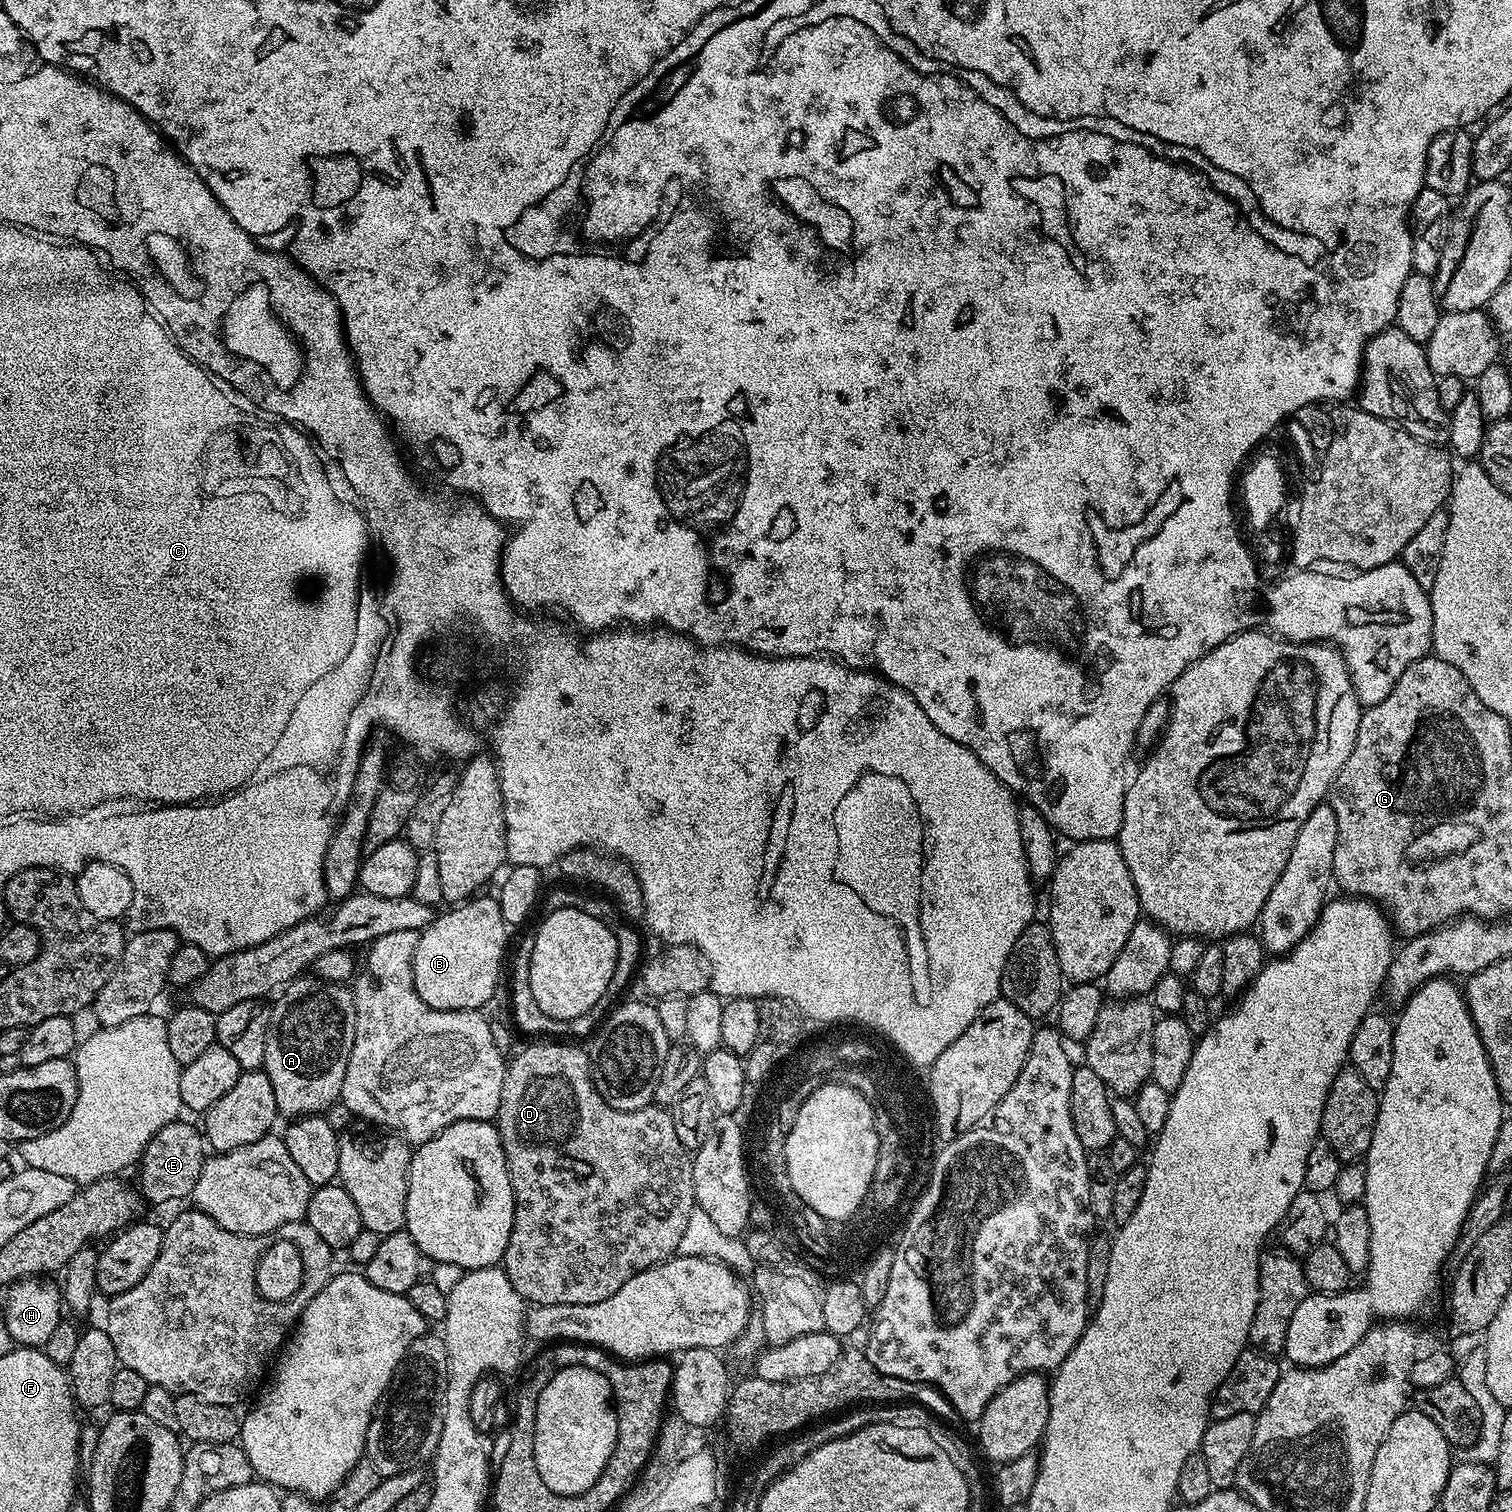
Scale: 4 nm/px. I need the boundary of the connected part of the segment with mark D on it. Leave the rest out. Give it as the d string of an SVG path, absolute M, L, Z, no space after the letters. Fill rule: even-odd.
M532 1042L529 1048L522 1049L513 1060L511 1057L504 1074L502 1102L494 1121L502 1138L502 1150L506 1154L506 1166L516 1203L514 1226L510 1230L510 1242L506 1246L502 1267L510 1278L510 1286L514 1286L516 1293L532 1306L586 1306L590 1302L603 1302L610 1298L610 1294L616 1293L625 1282L630 1282L634 1274L677 1255L682 1234L686 1234L686 1222L690 1222L690 1214L697 1207L690 1152L682 1146L682 1142L678 1142L671 1111L664 1106L649 1106L627 1112L610 1106L592 1083L592 1067L588 1065L587 1051L583 1047L571 1048L568 1044L571 1043Z

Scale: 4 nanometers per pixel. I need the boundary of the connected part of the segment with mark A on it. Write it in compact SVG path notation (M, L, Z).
M301 974L279 993L280 1001L270 1008L266 1058L262 1071L274 1086L274 1102L281 1117L299 1118L315 1116L328 1111L330 1105L340 1100L342 1078L346 1078L346 1066L350 1062L350 1050L356 1033L354 998L348 984L335 984L319 980L314 974Z

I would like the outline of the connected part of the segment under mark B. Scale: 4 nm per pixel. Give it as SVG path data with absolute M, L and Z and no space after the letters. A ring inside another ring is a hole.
M485 894L477 895L457 903L449 912L435 917L427 928L420 932L418 946L412 959L414 986L418 990L418 998L426 1002L435 1012L466 1012L483 1009L483 1004L496 992L496 983L500 980L500 967L505 967L504 947L508 944L510 925L502 918L499 899L492 900Z

